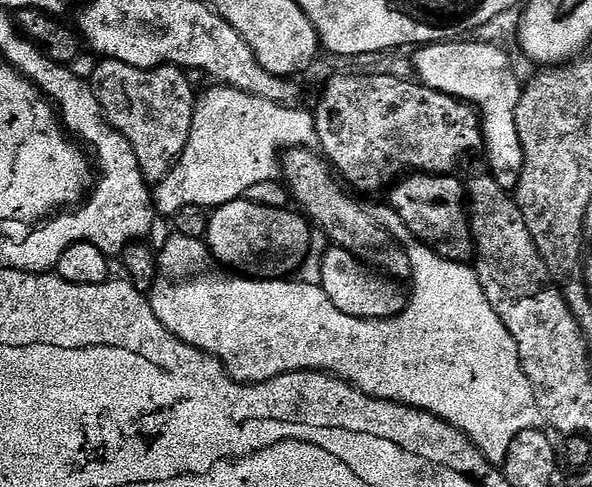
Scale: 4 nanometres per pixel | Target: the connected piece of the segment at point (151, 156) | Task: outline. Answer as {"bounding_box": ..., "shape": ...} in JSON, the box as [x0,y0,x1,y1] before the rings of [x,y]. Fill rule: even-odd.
{"bounding_box":[94,58,198,182],"shape":[[[107,58],[101,59],[99,62],[101,64],[96,68],[94,87],[96,97],[100,99],[100,107],[104,110],[104,117],[127,137],[140,160],[140,168],[144,172],[145,180],[149,182],[163,180],[172,167],[176,165],[177,158],[182,154],[182,150],[190,138],[198,92],[192,89],[192,84],[188,81],[189,73],[185,69],[175,66],[135,68],[121,60]]]}

